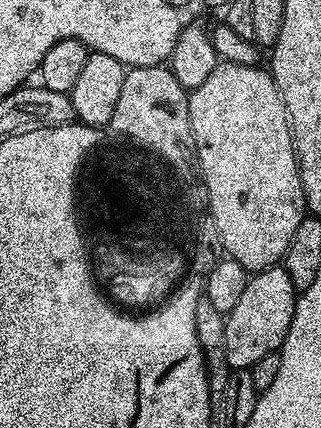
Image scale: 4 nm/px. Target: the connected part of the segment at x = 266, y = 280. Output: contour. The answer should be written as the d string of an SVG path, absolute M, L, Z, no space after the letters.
M284 265L268 266L250 277L247 288L243 288L243 296L239 296L235 308L225 315L225 355L230 371L250 369L263 360L263 356L280 351L287 328L291 328L298 293Z

